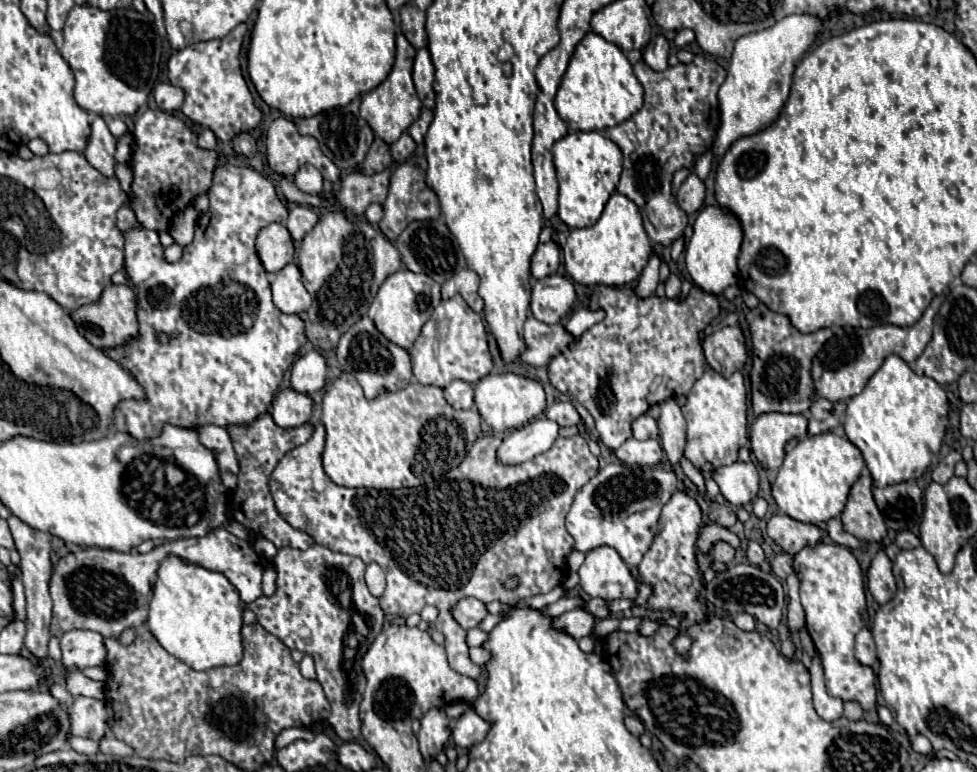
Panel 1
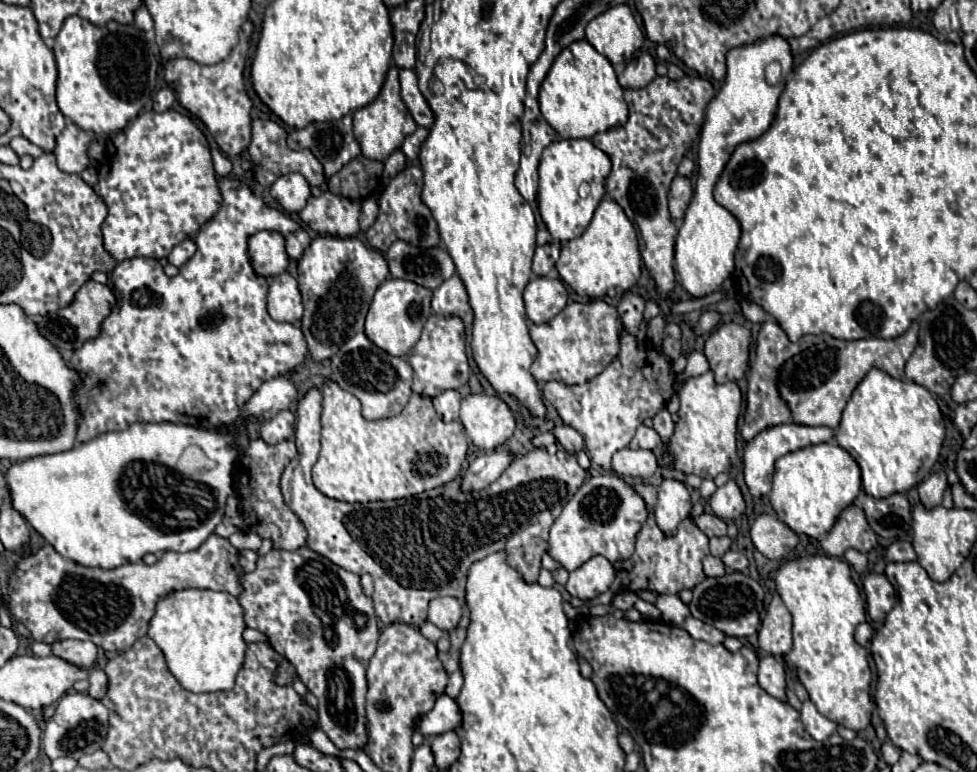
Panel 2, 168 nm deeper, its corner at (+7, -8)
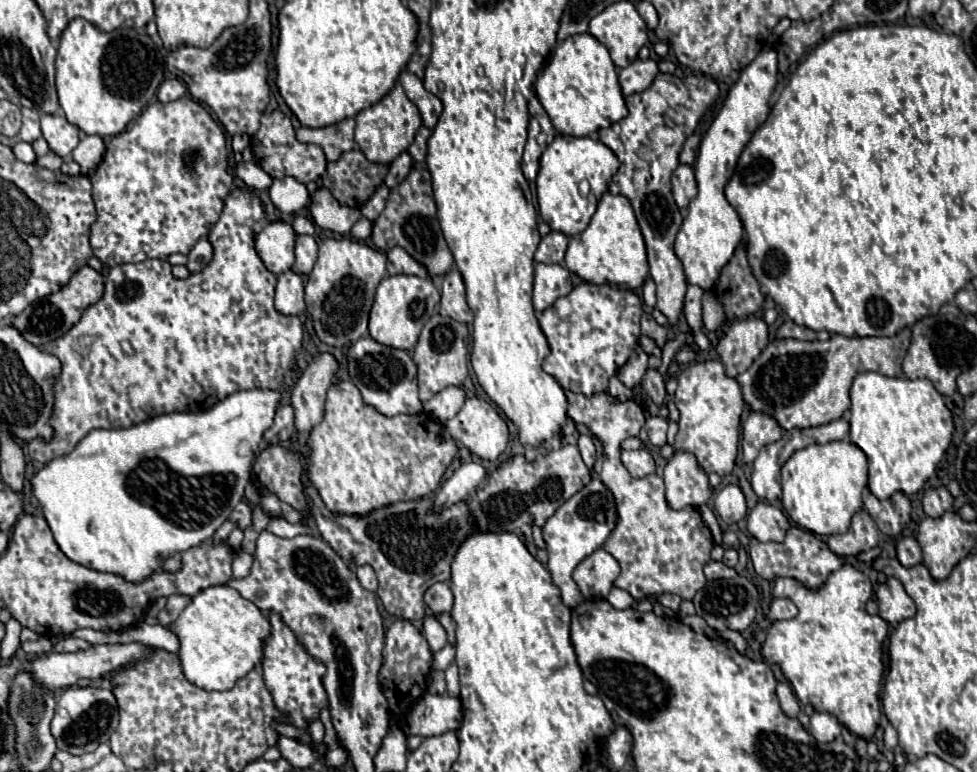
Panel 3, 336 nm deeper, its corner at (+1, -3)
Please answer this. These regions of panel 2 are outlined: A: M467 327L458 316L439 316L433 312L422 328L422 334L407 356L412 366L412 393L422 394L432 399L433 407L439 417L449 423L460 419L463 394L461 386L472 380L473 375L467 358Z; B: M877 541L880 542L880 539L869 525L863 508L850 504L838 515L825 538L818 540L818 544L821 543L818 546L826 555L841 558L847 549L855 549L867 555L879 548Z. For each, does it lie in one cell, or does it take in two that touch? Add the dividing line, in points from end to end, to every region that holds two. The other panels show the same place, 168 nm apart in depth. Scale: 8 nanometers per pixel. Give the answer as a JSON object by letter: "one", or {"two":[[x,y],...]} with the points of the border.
{"A":{"two":[[460,391],[451,388],[445,389],[431,398]]},"B":"one"}

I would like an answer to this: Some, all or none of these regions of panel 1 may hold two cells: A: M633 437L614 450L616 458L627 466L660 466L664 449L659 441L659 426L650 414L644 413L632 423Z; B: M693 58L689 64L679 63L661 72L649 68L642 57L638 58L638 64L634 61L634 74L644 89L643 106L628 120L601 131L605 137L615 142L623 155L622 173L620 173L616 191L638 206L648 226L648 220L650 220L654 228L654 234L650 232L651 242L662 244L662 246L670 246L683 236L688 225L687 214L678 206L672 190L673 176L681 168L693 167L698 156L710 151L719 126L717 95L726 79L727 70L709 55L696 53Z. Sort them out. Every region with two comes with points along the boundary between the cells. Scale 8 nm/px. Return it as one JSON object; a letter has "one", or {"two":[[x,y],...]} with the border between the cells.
{"A":{"two":[[632,437],[638,439],[658,439]]},"B":"one"}

